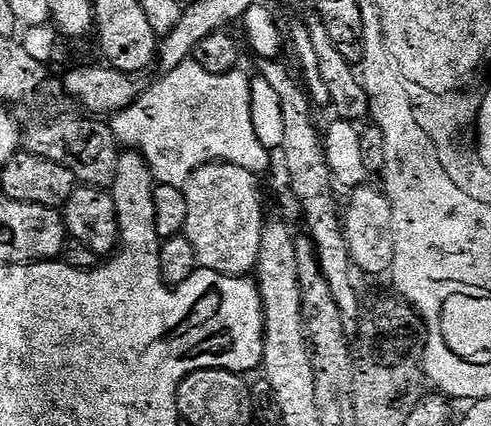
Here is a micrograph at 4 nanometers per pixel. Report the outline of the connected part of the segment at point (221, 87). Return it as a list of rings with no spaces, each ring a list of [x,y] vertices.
[[[192,58],[179,68],[166,71],[162,77],[162,81],[157,81],[146,91],[144,89],[136,101],[127,109],[118,111],[109,122],[113,134],[124,147],[136,150],[148,160],[149,170],[156,183],[183,188],[194,171],[212,162],[228,162],[241,166],[256,176],[263,175],[273,156],[255,134],[251,114],[250,75],[247,76],[243,70],[227,74],[207,72],[195,58]]]

